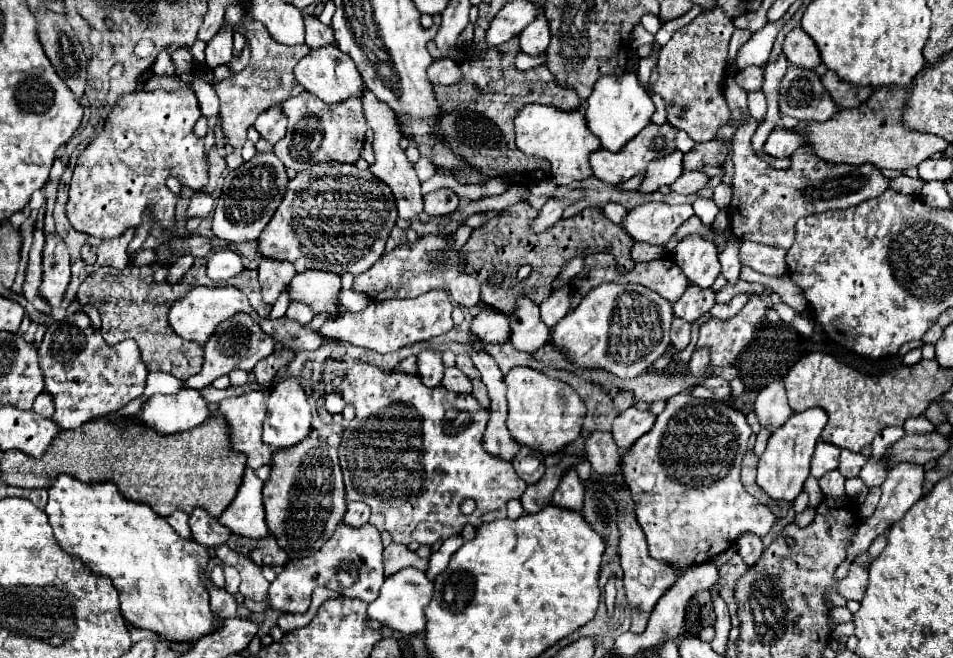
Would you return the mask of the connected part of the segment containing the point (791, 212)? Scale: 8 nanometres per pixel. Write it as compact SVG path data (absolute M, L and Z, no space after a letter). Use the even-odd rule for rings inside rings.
M729 74L729 78L725 78L723 94L731 108L731 118L743 120L743 124L737 126L731 138L735 174L731 182L733 200L729 206L729 216L735 238L789 250L793 244L793 226L799 218L825 210L857 206L869 198L881 196L889 188L889 178L883 176L877 166L861 164L853 168L851 164L825 164L825 160L817 160L817 156L813 156L813 152L809 152L809 148L805 146L789 156L789 168L771 168L767 162L757 158L751 148L751 136L757 130L757 122L749 116L747 92L739 88L735 74Z

